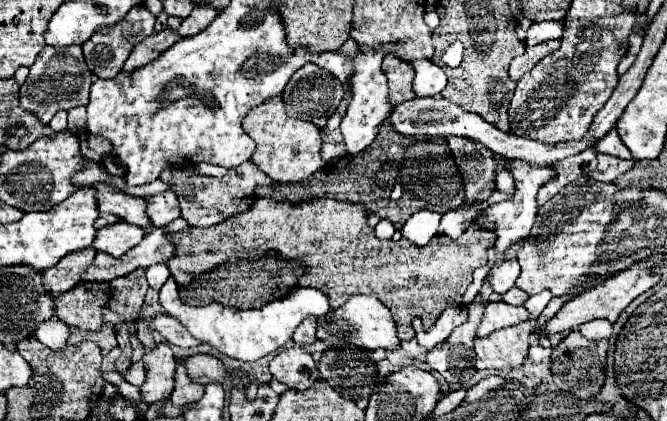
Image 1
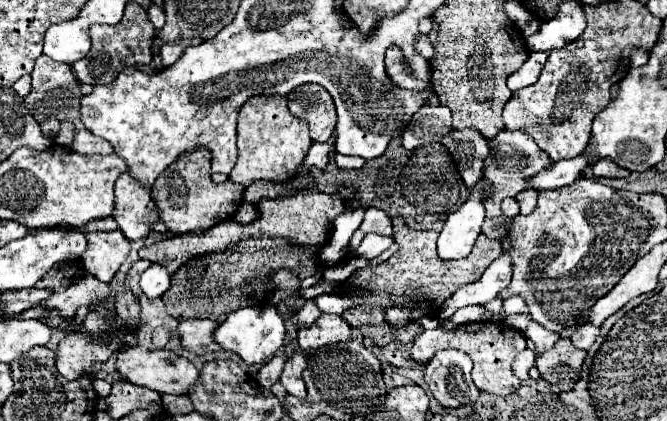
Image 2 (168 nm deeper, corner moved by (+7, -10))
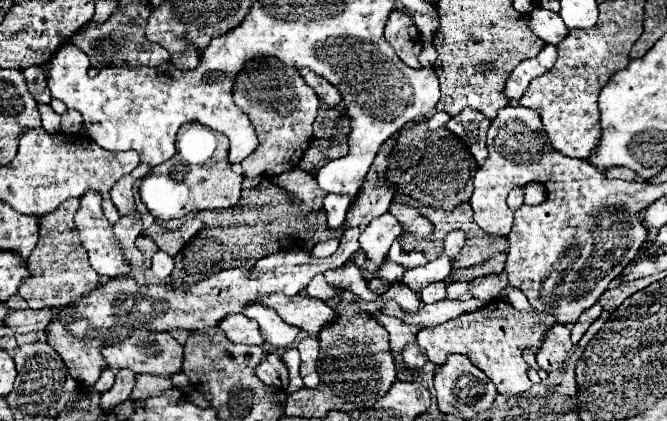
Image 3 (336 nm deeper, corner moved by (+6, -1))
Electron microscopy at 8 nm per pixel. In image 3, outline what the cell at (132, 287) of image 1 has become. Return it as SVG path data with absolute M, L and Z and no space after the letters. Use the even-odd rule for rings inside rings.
M139 237L135 245L137 245L137 249L143 253L143 259L145 259L145 269L149 269L149 263L151 263L153 253L157 251L157 245L155 245L155 243L153 243L153 239L149 239L149 237Z

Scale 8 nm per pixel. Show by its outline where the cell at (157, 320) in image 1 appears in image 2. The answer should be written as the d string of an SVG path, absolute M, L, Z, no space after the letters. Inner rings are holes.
M184 320L178 326L182 346L194 354L204 354L204 352L216 352L222 350L220 344L214 340L214 332L220 326L216 320Z

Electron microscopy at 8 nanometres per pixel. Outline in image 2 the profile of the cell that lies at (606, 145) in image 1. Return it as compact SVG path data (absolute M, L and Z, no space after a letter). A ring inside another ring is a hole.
M600 160L600 164L594 164L592 168L596 178L628 178L630 172L624 168L616 168L616 164L612 164L610 160Z

